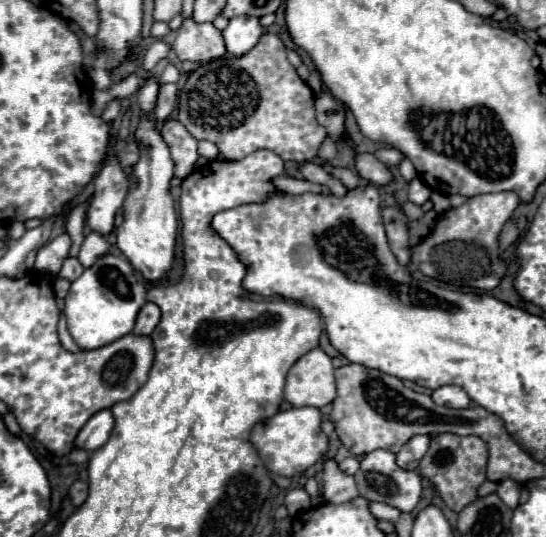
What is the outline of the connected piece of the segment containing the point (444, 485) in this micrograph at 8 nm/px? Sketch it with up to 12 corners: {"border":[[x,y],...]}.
{"border":[[433,437],[419,473],[449,509],[477,499],[487,443]]}

